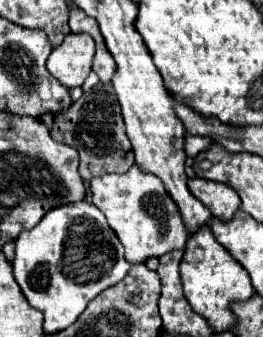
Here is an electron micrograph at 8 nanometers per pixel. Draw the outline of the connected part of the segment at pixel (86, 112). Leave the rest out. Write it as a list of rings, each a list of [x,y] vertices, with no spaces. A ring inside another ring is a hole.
[[[96,83],[78,101],[74,101],[64,115],[58,115],[50,133],[52,139],[56,139],[58,143],[72,145],[78,149],[80,175],[84,181],[90,181],[96,175],[106,175],[106,173],[126,173],[134,165],[132,145],[124,133],[120,105],[112,85]]]

